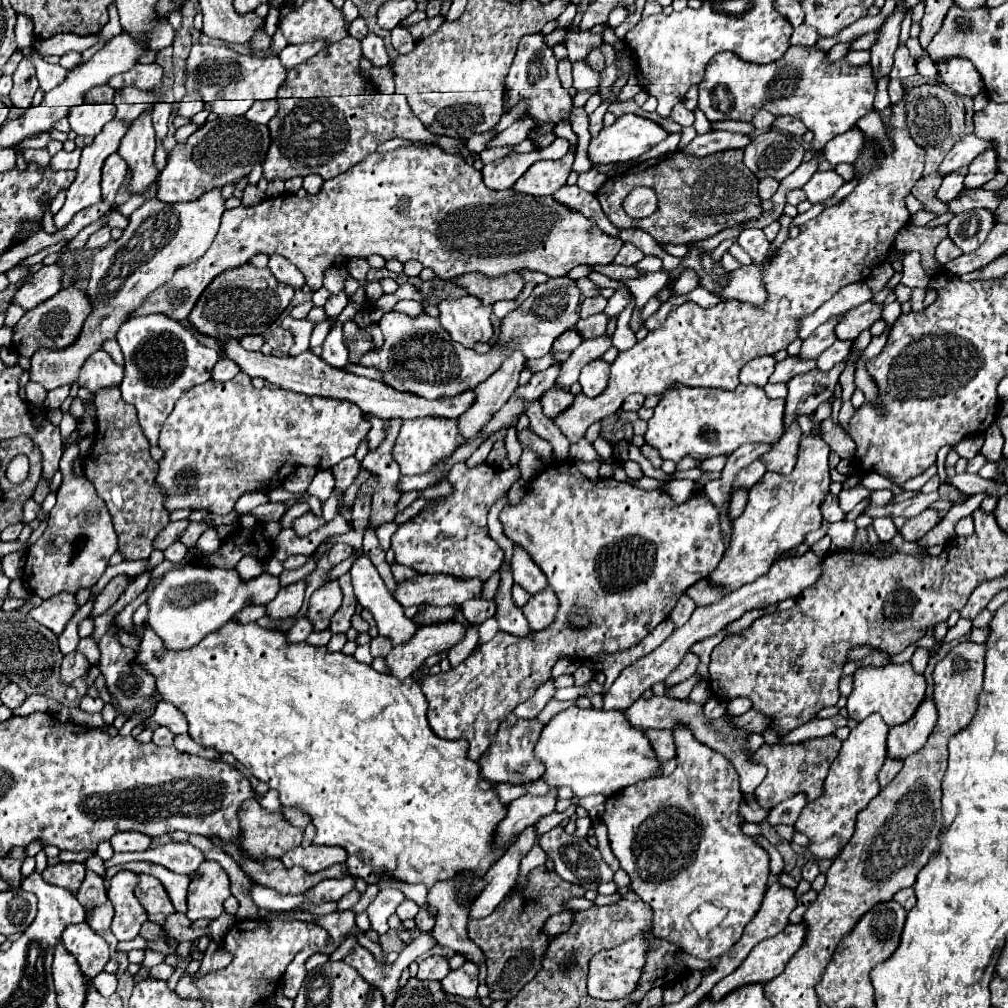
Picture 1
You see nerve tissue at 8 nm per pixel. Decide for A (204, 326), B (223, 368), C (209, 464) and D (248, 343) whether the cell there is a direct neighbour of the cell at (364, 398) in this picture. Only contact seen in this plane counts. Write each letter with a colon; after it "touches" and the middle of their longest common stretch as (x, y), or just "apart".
A: touches (230, 337)
B: touches (234, 361)
C: touches (322, 396)
D: touches (246, 348)

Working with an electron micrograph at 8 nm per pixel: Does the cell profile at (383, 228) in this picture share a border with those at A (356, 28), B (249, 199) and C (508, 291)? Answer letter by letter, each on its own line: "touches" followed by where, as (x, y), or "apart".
A: apart
B: touches (255, 204)
C: touches (486, 274)

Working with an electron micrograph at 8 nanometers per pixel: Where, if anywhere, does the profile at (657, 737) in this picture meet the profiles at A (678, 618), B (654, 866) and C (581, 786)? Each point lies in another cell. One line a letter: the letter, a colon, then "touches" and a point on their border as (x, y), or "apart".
A: apart
B: touches (674, 743)
C: touches (651, 748)

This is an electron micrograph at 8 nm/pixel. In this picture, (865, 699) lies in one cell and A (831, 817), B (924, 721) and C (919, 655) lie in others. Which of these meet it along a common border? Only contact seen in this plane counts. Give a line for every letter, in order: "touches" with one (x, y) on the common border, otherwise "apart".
A: touches (881, 718)
B: touches (911, 717)
C: touches (914, 669)

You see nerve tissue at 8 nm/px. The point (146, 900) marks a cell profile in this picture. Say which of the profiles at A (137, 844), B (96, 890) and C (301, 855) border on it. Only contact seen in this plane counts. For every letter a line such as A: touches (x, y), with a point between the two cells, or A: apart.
A: apart
B: apart
C: apart

